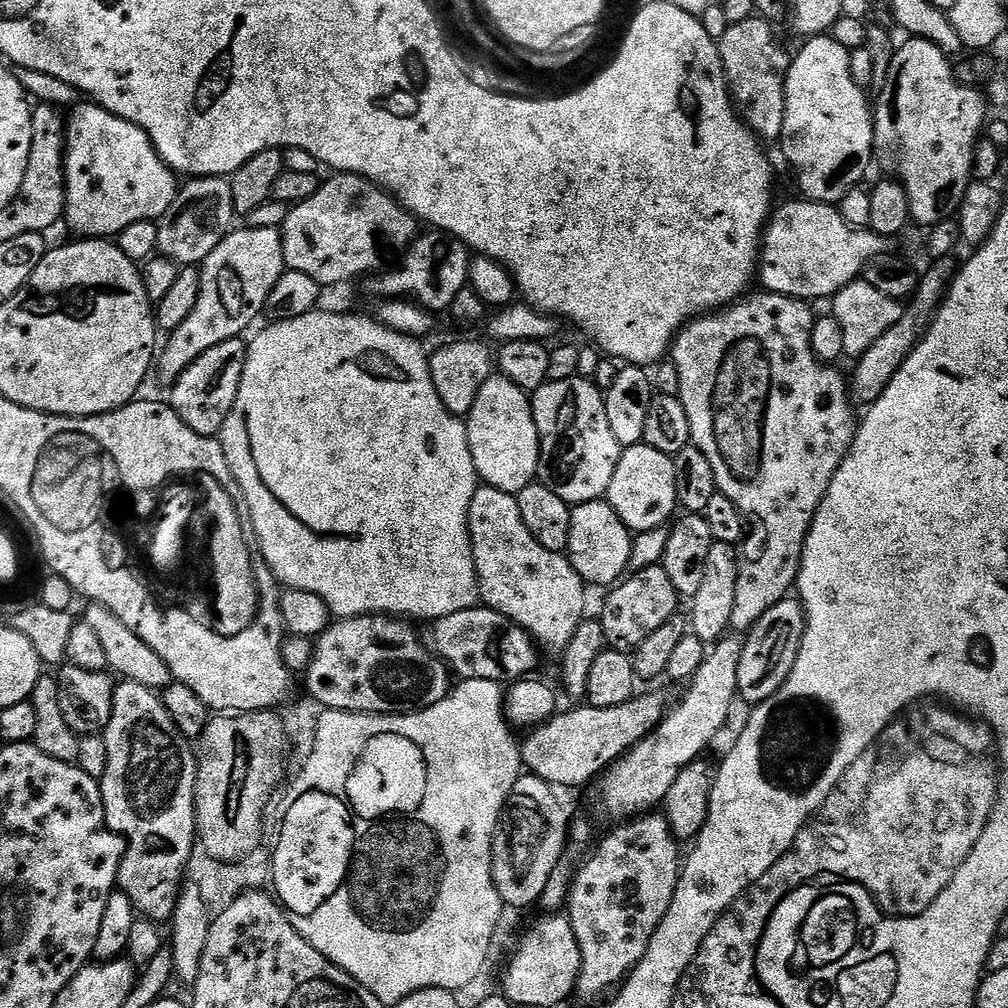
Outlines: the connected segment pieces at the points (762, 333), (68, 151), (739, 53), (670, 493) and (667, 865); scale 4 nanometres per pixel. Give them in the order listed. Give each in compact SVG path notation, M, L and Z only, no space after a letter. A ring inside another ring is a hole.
M764 292L759 295L754 297L753 300L744 298L723 310L717 310L707 316L693 319L692 323L686 324L681 328L670 349L670 359L678 370L679 398L686 410L686 418L690 419L691 416L694 416L694 420L710 420L708 418L708 414L710 414L710 394L712 394L712 388L714 388L716 370L720 368L720 358L724 356L724 350L728 350L728 346L732 342L734 344L736 342L744 344L744 348L740 350L742 354L734 354L734 364L736 364L736 358L740 358L738 360L738 364L740 364L740 380L736 380L736 376L734 376L734 384L736 384L734 400L738 400L738 402L734 406L732 420L714 420L714 430L710 430L712 438L714 438L714 446L716 446L716 450L720 454L722 466L726 470L726 476L719 476L718 478L718 474L714 474L719 495L730 498L730 502L734 502L741 513L751 521L750 535L743 545L743 548L745 547L744 552L742 548L743 563L740 565L738 582L734 590L734 612L732 614L731 631L733 633L740 632L736 634L747 633L748 629L754 626L754 622L758 618L762 618L762 614L766 614L766 610L770 610L770 606L774 606L779 600L785 599L793 591L796 576L800 573L800 559L804 557L804 543L808 537L808 528L812 525L812 520L820 509L820 504L824 501L824 496L828 492L828 487L834 478L834 474L840 469L842 462L848 457L848 452L852 449L852 443L856 437L856 429L858 427L858 416L852 413L854 405L850 399L850 384L846 379L845 373L843 376L842 373L835 372L832 369L835 367L817 360L816 355L812 352L810 347L810 319L808 320L809 305L803 300L796 299L794 296L775 296L772 292ZM742 394L744 396L748 394L746 396L746 402L750 402L748 406L740 406L740 402L742 402L740 396Z
M80 102L75 105L67 113L66 116L66 135L62 140L62 220L68 223L80 238L115 238L120 235L122 230L126 230L126 226L134 226L134 222L146 222L147 220L159 221L162 214L166 214L166 210L170 210L170 202L174 202L178 191L177 173L173 172L167 164L164 163L162 157L156 153L148 135L141 131L140 128L134 126L118 118L114 114L110 114L99 104L91 102Z
M763 18L730 24L718 42L722 75L730 89L733 105L740 119L764 142L779 141L782 134L786 110L784 83L790 63L790 52L776 41L771 26Z
M643 442L623 449L618 466L614 470L614 478L610 478L606 499L608 505L618 514L618 518L622 518L624 525L633 534L665 527L673 519L672 511L677 511L678 508L672 457Z
M645 814L617 823L615 827L613 832L608 832L601 838L600 845L592 852L592 857L580 869L575 869L572 888L568 891L566 915L572 924L574 938L578 938L580 951L580 973L575 999L596 1000L624 983L628 973L642 962L653 934L658 930L662 918L666 918L666 910L670 910L670 902L676 893L676 883L680 880L681 845L672 835L663 815Z

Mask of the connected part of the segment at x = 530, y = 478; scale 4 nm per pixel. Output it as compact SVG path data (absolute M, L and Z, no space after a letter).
M493 374L484 383L482 390L478 390L478 398L474 398L474 406L468 411L466 423L468 425L468 449L476 467L476 475L487 487L515 494L537 479L536 471L540 465L540 439L538 438L538 426L534 426L529 393L514 386L514 382L510 382L504 376Z

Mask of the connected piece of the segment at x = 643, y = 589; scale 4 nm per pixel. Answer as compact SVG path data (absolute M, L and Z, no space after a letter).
M652 564L648 568L642 568L631 573L627 578L621 579L611 589L612 592L604 600L600 608L598 619L604 631L605 645L614 652L636 651L654 630L666 626L676 615L676 603L678 597L674 586L670 586L670 577L660 564Z

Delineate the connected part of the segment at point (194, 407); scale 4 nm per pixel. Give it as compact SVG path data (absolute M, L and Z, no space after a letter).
M243 339L227 340L210 350L190 365L186 371L171 385L170 403L172 409L200 436L219 437L220 427L226 422L242 382L242 370L248 357L248 349Z

